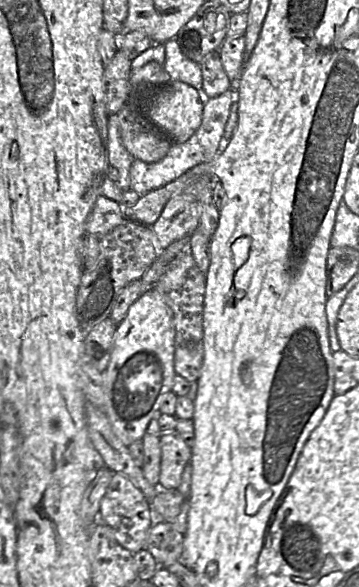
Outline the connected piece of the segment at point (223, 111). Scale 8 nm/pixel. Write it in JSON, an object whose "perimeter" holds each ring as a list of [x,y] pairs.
{"perimeter":[[[232,87],[217,97],[207,98],[203,109],[202,123],[187,142],[173,144],[167,155],[159,162],[146,163],[134,159],[130,167],[131,189],[140,195],[144,195],[169,184],[199,164],[212,162],[221,150],[224,127],[229,117],[232,103],[235,100],[236,91]]]}

